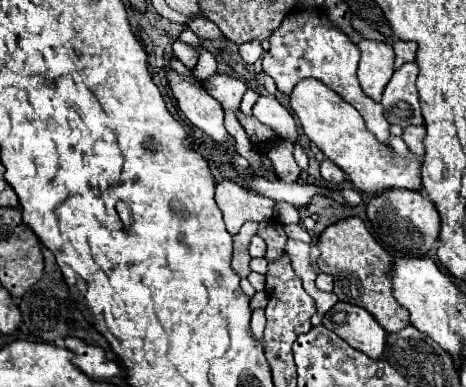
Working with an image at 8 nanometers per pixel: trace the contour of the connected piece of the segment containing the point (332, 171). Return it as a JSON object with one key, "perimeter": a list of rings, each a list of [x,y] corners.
{"perimeter":[[[324,160],[320,164],[320,174],[326,182],[332,182],[332,184],[342,184],[344,182],[344,172],[330,160]]]}

